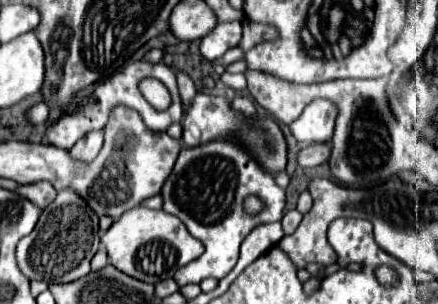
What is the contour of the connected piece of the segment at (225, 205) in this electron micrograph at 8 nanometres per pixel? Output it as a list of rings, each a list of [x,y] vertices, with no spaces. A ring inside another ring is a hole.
[[[214,141],[182,149],[172,175],[162,187],[162,197],[166,213],[176,215],[206,247],[204,255],[176,271],[174,279],[180,287],[186,283],[200,283],[206,277],[226,277],[234,269],[240,243],[252,227],[280,221],[284,215],[284,191],[274,183],[274,177],[262,171],[262,167],[258,167],[258,163],[254,163],[254,159],[250,159],[250,155],[246,155],[246,151],[234,141]],[[250,195],[264,203],[264,209],[258,215],[248,215],[244,211],[244,199]]]

